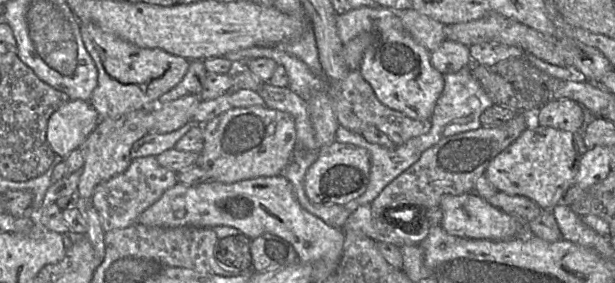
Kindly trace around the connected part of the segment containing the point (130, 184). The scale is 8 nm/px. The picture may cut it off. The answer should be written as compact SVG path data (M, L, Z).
M155 156L134 158L123 173L100 183L89 202L97 211L105 232L127 228L136 224L140 214L177 183L177 173L162 167Z

